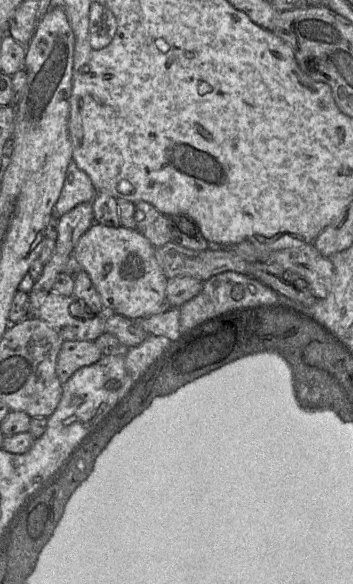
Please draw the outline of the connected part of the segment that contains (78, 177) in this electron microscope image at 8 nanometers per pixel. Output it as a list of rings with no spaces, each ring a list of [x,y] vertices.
[[[72,159],[68,165],[64,185],[54,206],[54,214],[61,217],[81,203],[92,202],[96,189],[91,178]]]

